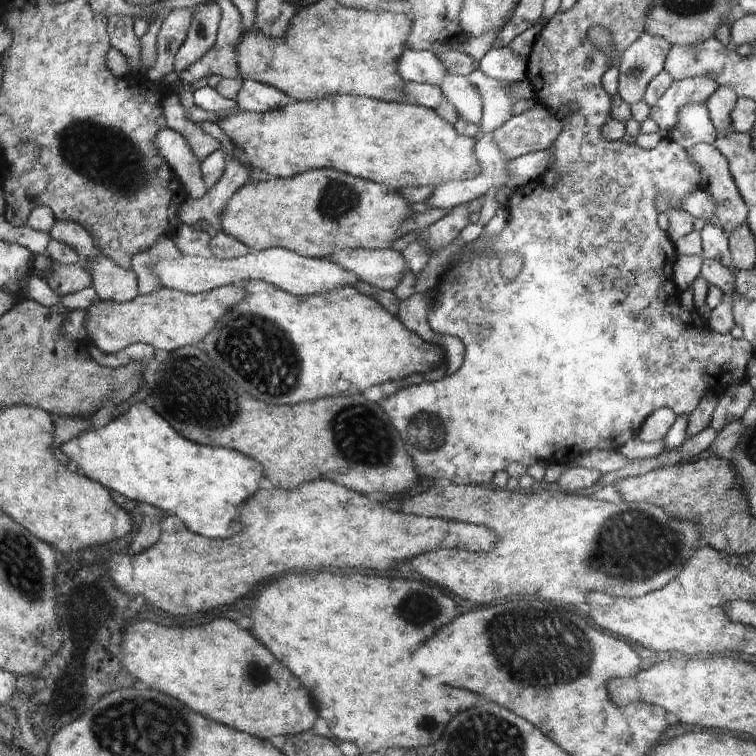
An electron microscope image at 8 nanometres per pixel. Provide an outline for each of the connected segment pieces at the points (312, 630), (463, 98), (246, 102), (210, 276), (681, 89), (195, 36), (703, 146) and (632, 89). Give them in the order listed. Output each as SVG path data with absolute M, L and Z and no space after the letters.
M308 572L284 574L284 578L276 578L276 582L264 586L254 604L252 630L268 642L268 650L272 650L292 674L304 678L304 686L316 694L316 702L320 702L320 710L324 710L324 720L332 734L353 742L362 754L370 754L390 748L430 746L440 740L454 714L468 710L476 702L478 696L472 692L426 682L420 674L412 672L412 648L422 646L454 618L458 618L458 604L438 586L370 574Z
M448 73L439 86L445 98L450 101L463 118L472 124L479 124L483 115L483 98L480 91L464 75Z
M252 79L242 81L242 86L236 96L237 106L242 111L254 111L255 113L277 111L291 101L287 94L272 85Z
M282 247L254 251L232 260L180 254L174 258L160 259L150 270L161 280L161 288L192 294L208 292L224 285L262 281L272 283L290 294L307 297L330 293L331 290L342 289L343 287L356 288L361 284L357 274L346 270L338 263L328 260L328 258L304 257L296 251L289 251Z
M710 75L673 81L650 109L649 117L659 126L659 133L663 137L669 137L674 134L683 106L695 102L706 103L719 86L717 78Z
M217 3L202 5L193 12L186 40L174 57L175 77L181 70L200 60L214 46L220 19L221 8Z
M698 143L686 150L690 158L699 166L700 182L704 192L709 194L716 204L711 216L711 224L720 227L727 236L730 236L738 227L747 222L748 207L738 192L726 157L713 143Z
M644 32L636 42L622 54L619 60L620 98L630 106L638 104L646 95L647 86L664 70L671 43L663 38Z

